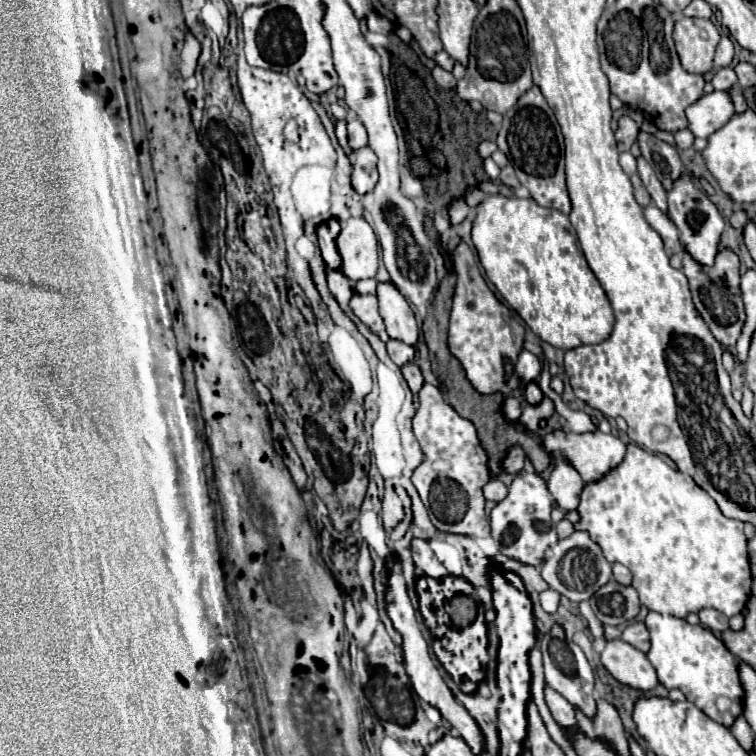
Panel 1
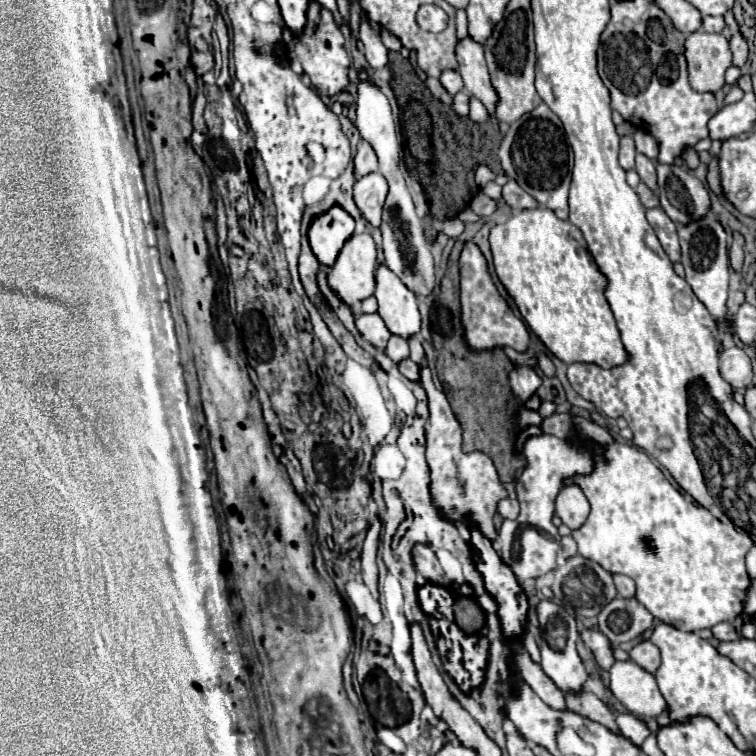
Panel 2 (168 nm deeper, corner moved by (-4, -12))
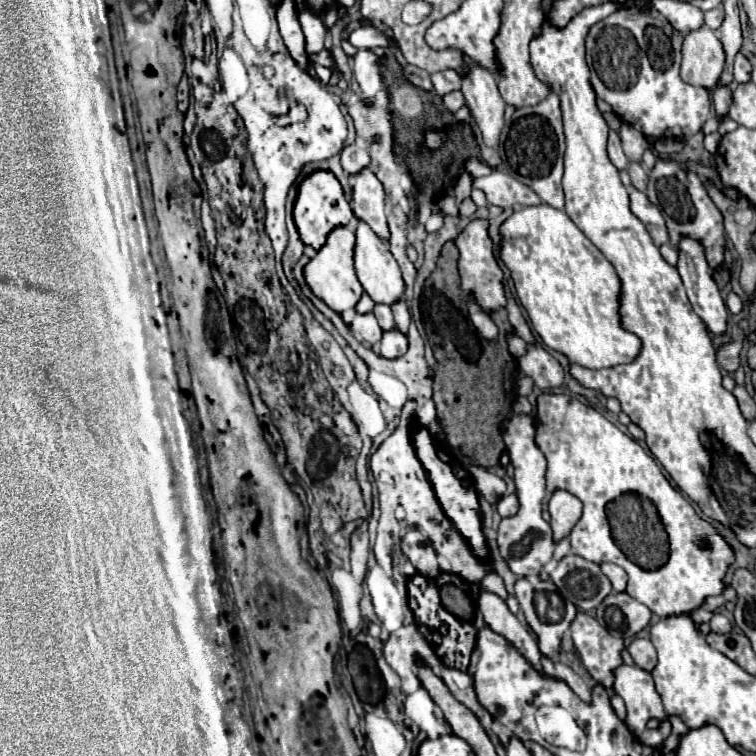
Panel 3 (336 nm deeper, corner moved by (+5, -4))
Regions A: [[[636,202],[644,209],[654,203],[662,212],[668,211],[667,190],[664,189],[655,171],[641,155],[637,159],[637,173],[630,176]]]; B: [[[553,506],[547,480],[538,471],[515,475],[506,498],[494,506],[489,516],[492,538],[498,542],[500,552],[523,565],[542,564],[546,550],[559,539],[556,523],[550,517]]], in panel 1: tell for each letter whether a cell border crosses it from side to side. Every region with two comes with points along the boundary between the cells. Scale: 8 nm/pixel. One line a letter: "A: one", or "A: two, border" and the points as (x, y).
A: two, border (637, 172), (645, 190), (650, 196), (651, 202)
B: one

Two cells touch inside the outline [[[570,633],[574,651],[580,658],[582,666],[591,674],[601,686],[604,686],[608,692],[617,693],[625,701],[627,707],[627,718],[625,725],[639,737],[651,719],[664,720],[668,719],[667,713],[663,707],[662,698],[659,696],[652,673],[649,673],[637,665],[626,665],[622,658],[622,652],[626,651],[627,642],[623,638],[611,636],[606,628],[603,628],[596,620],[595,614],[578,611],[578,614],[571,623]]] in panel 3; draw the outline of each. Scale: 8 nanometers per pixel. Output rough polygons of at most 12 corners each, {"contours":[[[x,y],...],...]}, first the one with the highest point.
{"contours":[[[591,612],[570,633],[582,666],[613,693],[627,642]],[[622,664],[614,691],[625,725],[639,737],[651,719],[668,719],[652,673]]]}

